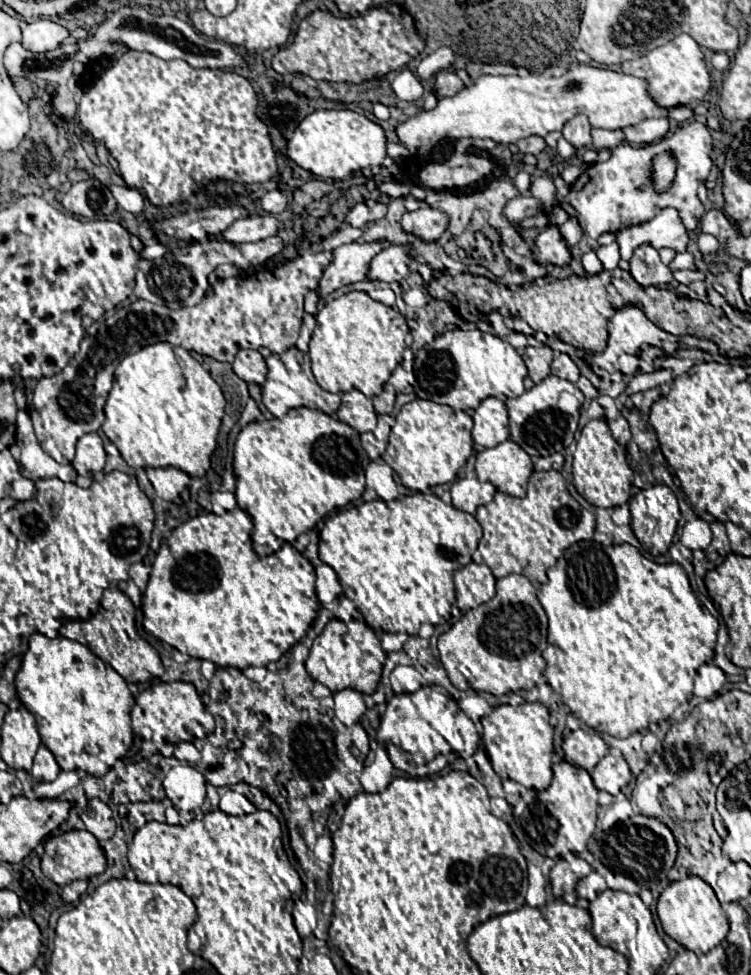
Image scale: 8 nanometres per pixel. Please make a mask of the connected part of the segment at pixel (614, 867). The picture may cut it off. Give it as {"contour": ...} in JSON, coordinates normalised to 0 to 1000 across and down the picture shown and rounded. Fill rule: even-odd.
{"contour":[[[840,837],[835,843],[824,843],[814,851],[803,853],[803,857],[795,859],[795,866],[798,868],[790,874],[792,884],[787,886],[787,890],[792,892],[787,892],[784,898],[768,905],[766,912],[768,921],[774,917],[774,921],[790,923],[795,917],[800,917],[808,911],[848,917],[854,911],[864,911],[864,913],[872,911],[872,907],[875,907],[875,915],[880,915],[888,909],[885,901],[896,890],[901,878],[901,866],[893,851],[875,839]]]}

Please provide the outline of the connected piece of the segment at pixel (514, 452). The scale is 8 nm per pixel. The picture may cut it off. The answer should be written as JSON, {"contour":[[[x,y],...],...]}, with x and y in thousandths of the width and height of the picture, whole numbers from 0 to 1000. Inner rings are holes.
{"contour":[[[672,451],[659,459],[635,466],[632,482],[638,492],[651,492],[662,503],[678,509],[699,509],[710,476],[704,466],[683,451]]]}

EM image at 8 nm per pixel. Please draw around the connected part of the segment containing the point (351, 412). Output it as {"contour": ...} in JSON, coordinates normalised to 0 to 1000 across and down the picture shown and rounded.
{"contour":[[[478,400],[457,402],[454,404],[454,416],[449,421],[449,429],[475,443],[494,443],[502,437],[502,423],[489,406],[483,406]]]}

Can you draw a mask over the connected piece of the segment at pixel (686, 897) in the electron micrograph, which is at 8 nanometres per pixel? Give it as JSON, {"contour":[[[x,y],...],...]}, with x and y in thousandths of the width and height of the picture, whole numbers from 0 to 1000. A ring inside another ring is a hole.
{"contour":[[[915,898],[909,903],[893,905],[875,923],[875,939],[885,958],[899,966],[923,975],[927,979],[940,978],[949,974],[971,956],[968,939],[949,915],[949,911],[936,905],[931,898]]]}

